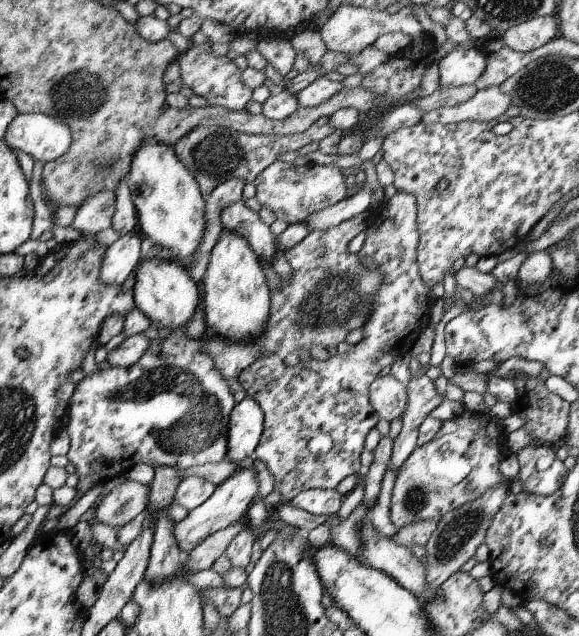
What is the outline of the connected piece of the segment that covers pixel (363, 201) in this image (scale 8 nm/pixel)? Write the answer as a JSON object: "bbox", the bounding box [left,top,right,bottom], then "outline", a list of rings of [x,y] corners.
{"bbox":[300,184,372,232],"outline":[[[364,184],[352,198],[344,198],[342,202],[338,202],[338,204],[334,204],[330,208],[318,210],[316,214],[306,216],[300,224],[306,224],[308,226],[308,232],[328,230],[328,228],[334,228],[334,226],[338,226],[342,222],[348,222],[354,216],[368,214],[370,194],[372,194],[370,188]]]}

